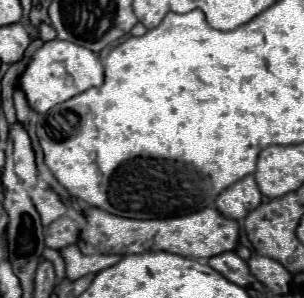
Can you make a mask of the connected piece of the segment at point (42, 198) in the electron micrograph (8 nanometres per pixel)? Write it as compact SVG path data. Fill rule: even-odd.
M34 188L30 190L30 198L36 206L36 210L42 216L42 224L48 226L50 222L54 222L56 218L66 214L66 204L60 200L60 196L52 190L44 190L44 188Z

